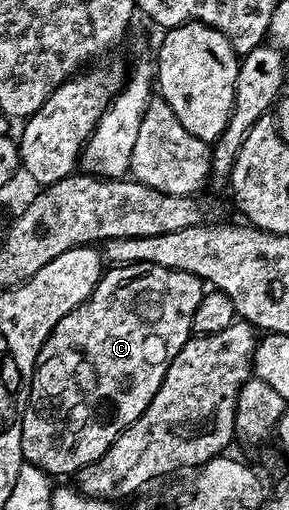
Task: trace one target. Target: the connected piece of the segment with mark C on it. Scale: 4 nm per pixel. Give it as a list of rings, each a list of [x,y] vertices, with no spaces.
[[[149,263],[115,265],[108,268],[93,292],[73,311],[69,311],[69,315],[65,315],[65,319],[61,319],[57,323],[57,327],[53,327],[46,343],[41,347],[39,358],[35,361],[35,374],[31,380],[29,399],[21,423],[21,451],[24,462],[28,465],[36,465],[38,469],[44,469],[49,475],[56,475],[55,473],[75,475],[78,474],[81,467],[99,461],[101,455],[105,455],[105,451],[109,451],[113,439],[117,439],[117,435],[121,435],[121,431],[125,431],[125,427],[132,425],[145,411],[145,407],[149,407],[153,395],[157,395],[157,391],[165,379],[165,371],[169,367],[169,363],[177,355],[177,351],[181,351],[181,347],[185,347],[185,343],[193,336],[191,331],[193,311],[197,311],[197,303],[201,303],[204,292],[204,281],[197,275],[185,271]]]

